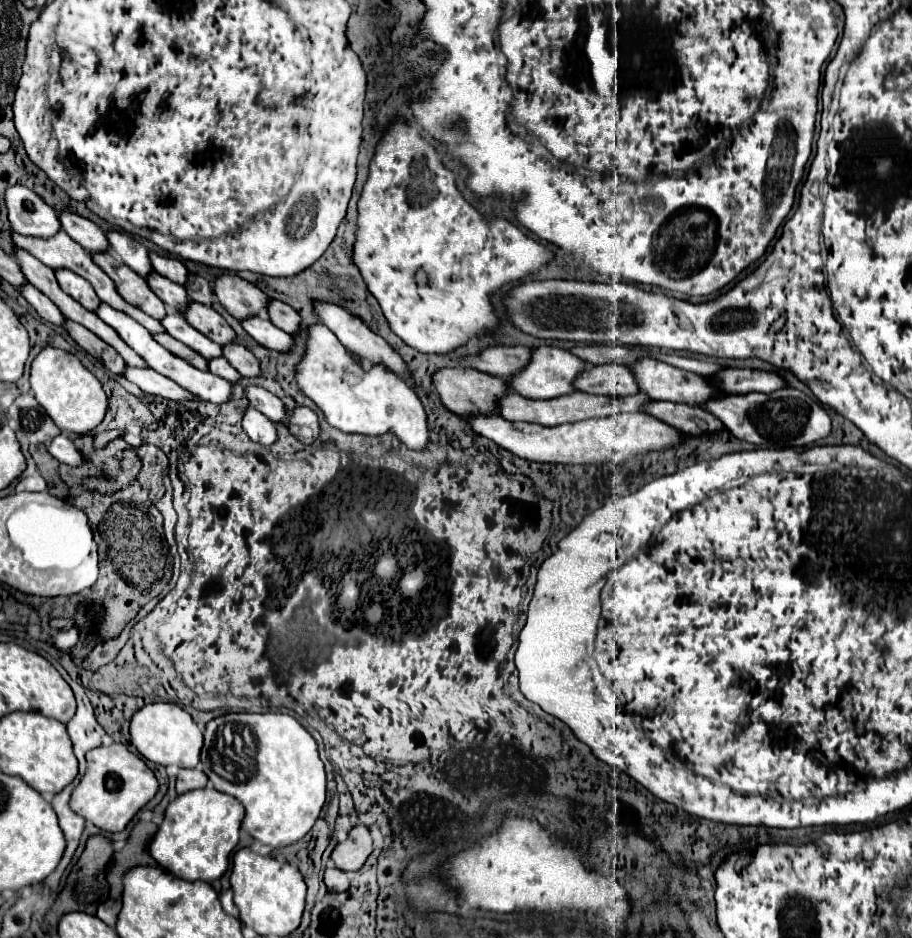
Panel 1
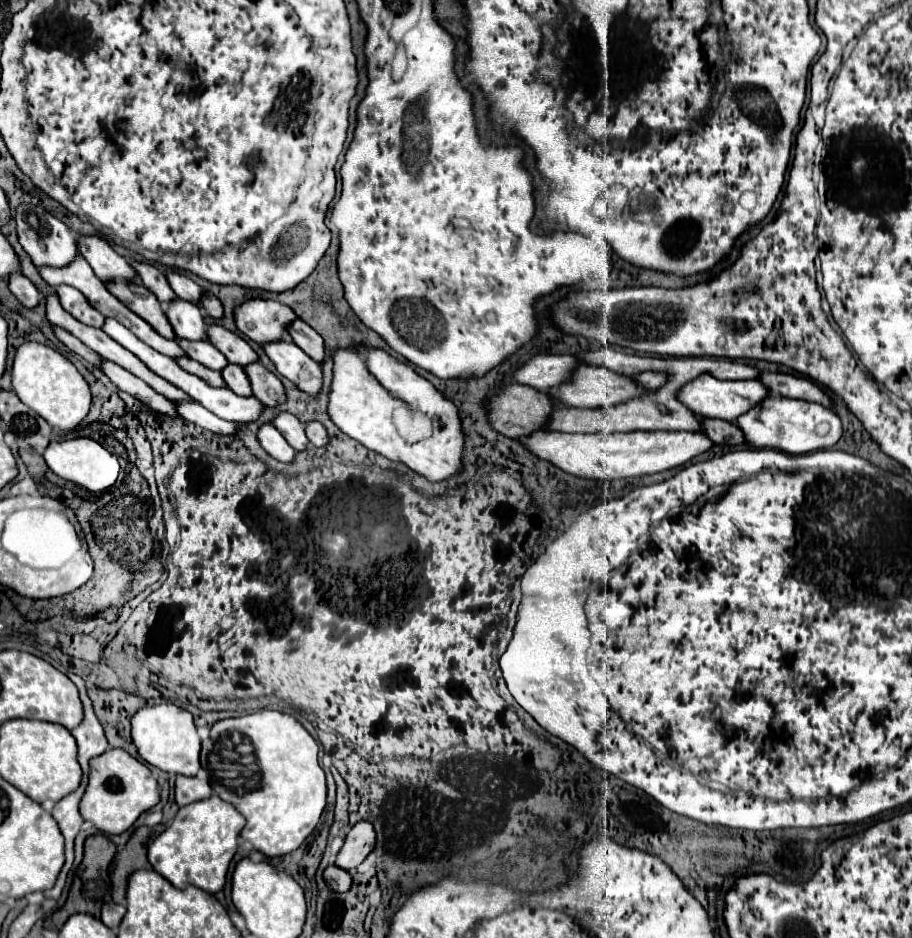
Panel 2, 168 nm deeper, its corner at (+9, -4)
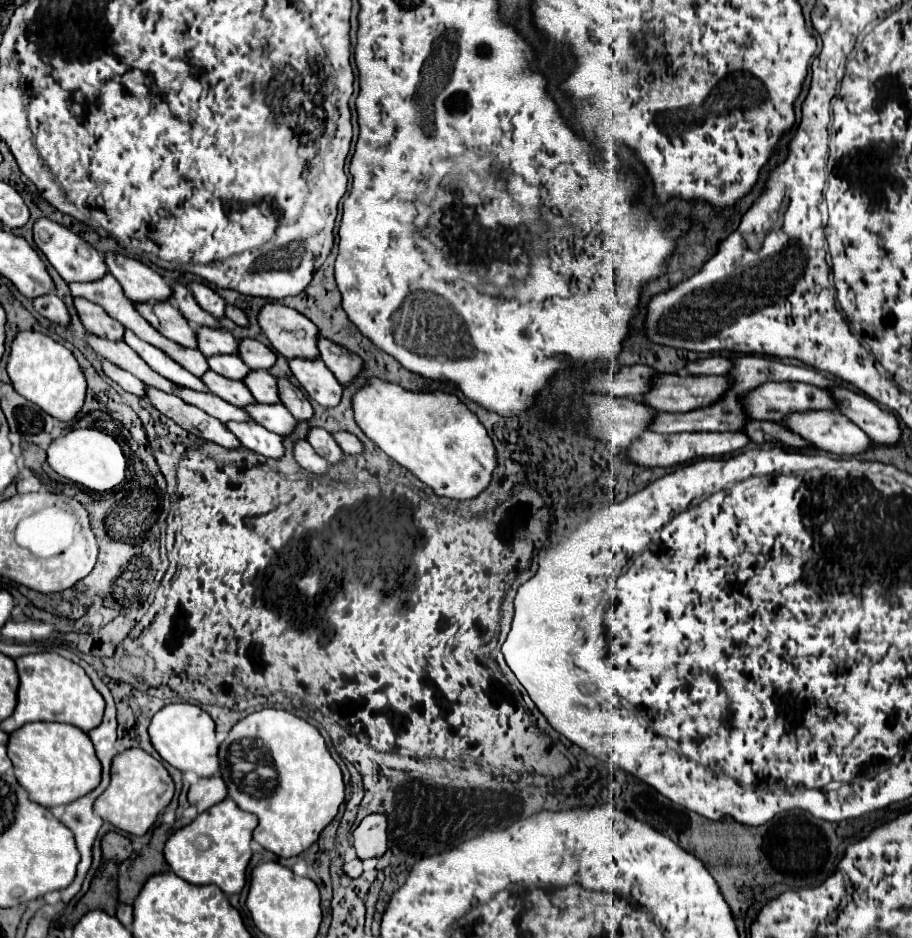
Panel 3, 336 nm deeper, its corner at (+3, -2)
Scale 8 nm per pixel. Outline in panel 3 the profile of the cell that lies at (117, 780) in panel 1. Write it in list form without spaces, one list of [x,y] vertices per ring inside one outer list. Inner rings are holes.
[[[130,748],[120,752],[112,762],[110,786],[96,800],[94,808],[98,816],[114,824],[116,828],[128,834],[144,836],[156,822],[158,814],[162,814],[164,808],[170,804],[172,796],[174,796],[174,782],[164,764],[140,748]]]

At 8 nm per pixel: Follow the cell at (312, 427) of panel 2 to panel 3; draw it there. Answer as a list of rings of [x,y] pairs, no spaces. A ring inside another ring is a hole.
[[[336,432],[334,434],[336,442],[340,444],[340,448],[346,452],[346,454],[352,454],[352,456],[358,456],[364,452],[364,444],[350,432]]]

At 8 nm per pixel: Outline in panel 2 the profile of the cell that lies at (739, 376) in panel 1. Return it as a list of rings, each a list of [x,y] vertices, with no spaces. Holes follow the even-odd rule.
[[[762,372],[758,376],[758,380],[772,392],[778,396],[788,396],[788,398],[802,398],[802,400],[810,400],[810,402],[818,402],[824,406],[830,406],[828,394],[814,384],[812,380],[800,378],[800,376],[792,376],[792,374],[782,374],[782,372]]]

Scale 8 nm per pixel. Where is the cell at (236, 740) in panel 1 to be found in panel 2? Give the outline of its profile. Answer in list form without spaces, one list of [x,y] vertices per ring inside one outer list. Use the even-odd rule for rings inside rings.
[[[260,710],[260,712],[254,712],[254,714],[248,714],[248,716],[242,716],[242,718],[228,718],[228,720],[220,720],[216,722],[212,728],[210,728],[210,740],[206,740],[202,744],[202,752],[200,752],[200,764],[202,768],[208,772],[208,780],[210,780],[210,786],[212,786],[212,792],[216,796],[220,796],[222,800],[230,802],[244,818],[246,818],[246,826],[242,828],[242,838],[248,840],[258,852],[262,852],[264,856],[272,858],[272,856],[284,856],[288,852],[294,852],[310,834],[312,830],[316,828],[316,824],[320,822],[320,816],[322,816],[322,810],[326,806],[326,778],[324,778],[324,772],[322,768],[318,766],[318,746],[314,742],[314,738],[304,730],[304,726],[290,714],[284,714],[284,712],[274,712],[274,710]]]

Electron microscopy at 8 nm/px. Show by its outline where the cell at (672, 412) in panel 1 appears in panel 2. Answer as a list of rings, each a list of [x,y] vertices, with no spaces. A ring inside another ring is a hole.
[[[702,418],[700,420],[700,432],[706,434],[714,444],[728,444],[728,446],[744,444],[742,432],[732,422],[726,422],[726,420]]]

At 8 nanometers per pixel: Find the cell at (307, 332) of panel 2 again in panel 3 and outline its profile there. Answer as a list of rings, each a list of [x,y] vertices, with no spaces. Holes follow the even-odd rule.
[[[320,338],[320,356],[324,364],[334,372],[336,380],[342,386],[348,386],[364,368],[362,358],[358,354],[348,352],[346,348],[340,348],[338,344],[332,344],[332,340]]]

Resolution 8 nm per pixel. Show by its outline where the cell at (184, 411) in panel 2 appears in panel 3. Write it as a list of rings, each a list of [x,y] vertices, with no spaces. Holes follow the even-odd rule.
[[[254,422],[254,424],[228,424],[228,428],[232,428],[232,432],[240,438],[244,448],[274,460],[284,456],[284,438],[266,430],[264,426]]]

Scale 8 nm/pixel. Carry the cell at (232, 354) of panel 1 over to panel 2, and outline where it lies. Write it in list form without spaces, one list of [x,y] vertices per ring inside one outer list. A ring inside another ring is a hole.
[[[252,362],[248,366],[242,366],[242,370],[246,372],[246,376],[250,380],[252,394],[260,402],[264,402],[268,406],[274,406],[274,404],[278,404],[278,402],[284,400],[282,382],[272,372],[268,372],[260,362]]]

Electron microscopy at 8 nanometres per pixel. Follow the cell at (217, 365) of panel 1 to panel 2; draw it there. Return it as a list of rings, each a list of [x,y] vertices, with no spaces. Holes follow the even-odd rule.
[[[228,364],[224,370],[220,370],[222,374],[222,380],[226,382],[226,386],[238,394],[238,396],[252,396],[252,390],[250,390],[250,382],[246,378],[246,374],[242,372],[242,368],[238,364]]]

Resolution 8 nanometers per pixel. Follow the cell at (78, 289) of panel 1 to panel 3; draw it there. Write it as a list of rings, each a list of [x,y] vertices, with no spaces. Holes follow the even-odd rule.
[[[74,298],[74,304],[76,304],[78,316],[80,316],[84,328],[90,334],[108,338],[108,340],[122,340],[124,326],[120,322],[116,322],[114,318],[110,318],[102,306],[96,306],[96,304],[92,304],[88,300],[80,300],[80,298]]]

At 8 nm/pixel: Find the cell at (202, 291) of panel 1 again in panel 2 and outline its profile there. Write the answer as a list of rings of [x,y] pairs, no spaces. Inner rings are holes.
[[[206,292],[204,296],[202,296],[202,300],[200,300],[200,306],[212,316],[212,318],[222,318],[222,304],[220,304],[220,300],[214,296],[214,294],[210,294],[210,292]]]

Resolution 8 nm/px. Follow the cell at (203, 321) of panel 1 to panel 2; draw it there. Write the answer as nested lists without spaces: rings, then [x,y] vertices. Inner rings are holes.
[[[212,324],[206,328],[206,334],[208,334],[208,340],[228,358],[228,362],[246,366],[246,364],[258,360],[258,354],[250,348],[250,344],[230,330],[226,330],[218,324]]]

